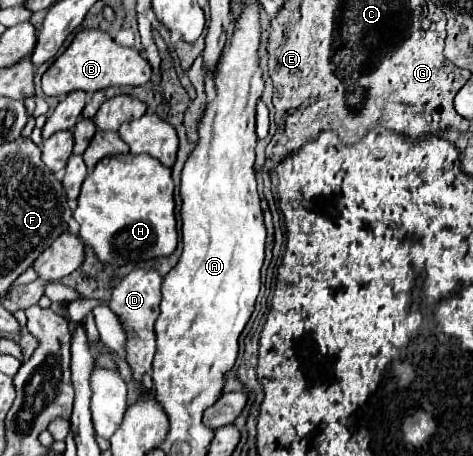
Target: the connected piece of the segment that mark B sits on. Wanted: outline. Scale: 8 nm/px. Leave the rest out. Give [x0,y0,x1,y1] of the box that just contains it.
[42,30,152,96]

